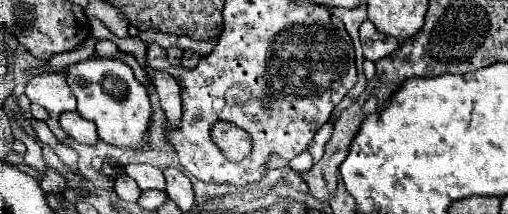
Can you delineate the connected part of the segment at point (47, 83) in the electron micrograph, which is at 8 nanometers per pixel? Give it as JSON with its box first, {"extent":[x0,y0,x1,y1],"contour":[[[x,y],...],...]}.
{"extent":[27,73,75,143],"contour":[[[45,73],[37,75],[27,83],[27,97],[31,97],[33,103],[39,103],[49,113],[49,129],[57,137],[59,143],[65,143],[69,135],[61,131],[61,125],[57,123],[57,117],[65,111],[75,111],[75,95],[69,91],[67,75],[65,73]]]}

